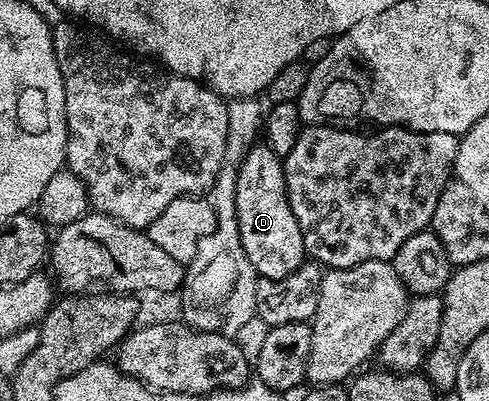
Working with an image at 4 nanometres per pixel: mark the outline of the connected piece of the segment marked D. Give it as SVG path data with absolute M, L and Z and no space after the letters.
M265 143L253 144L238 166L236 215L244 255L248 255L259 278L279 281L292 275L292 271L299 269L307 260L300 223L296 223L296 215L292 215L292 207L288 203L283 158L277 157Z

